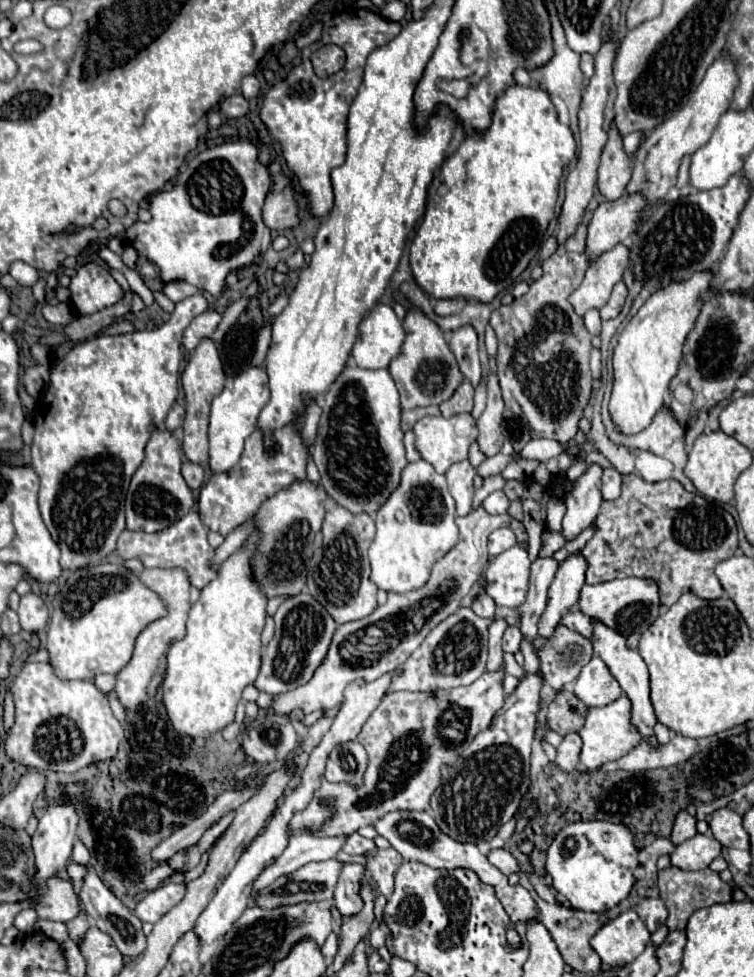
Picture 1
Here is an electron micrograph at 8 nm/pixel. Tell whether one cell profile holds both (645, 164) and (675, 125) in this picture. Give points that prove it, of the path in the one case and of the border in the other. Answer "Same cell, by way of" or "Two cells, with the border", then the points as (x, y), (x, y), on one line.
Same cell, by way of (649, 162)

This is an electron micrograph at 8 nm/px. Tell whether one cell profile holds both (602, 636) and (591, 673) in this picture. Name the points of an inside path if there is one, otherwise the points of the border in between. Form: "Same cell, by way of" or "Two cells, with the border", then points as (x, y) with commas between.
Two cells, with the border (595, 655), (598, 655), (604, 661), (608, 670), (610, 670), (610, 674), (620, 684), (624, 694)

